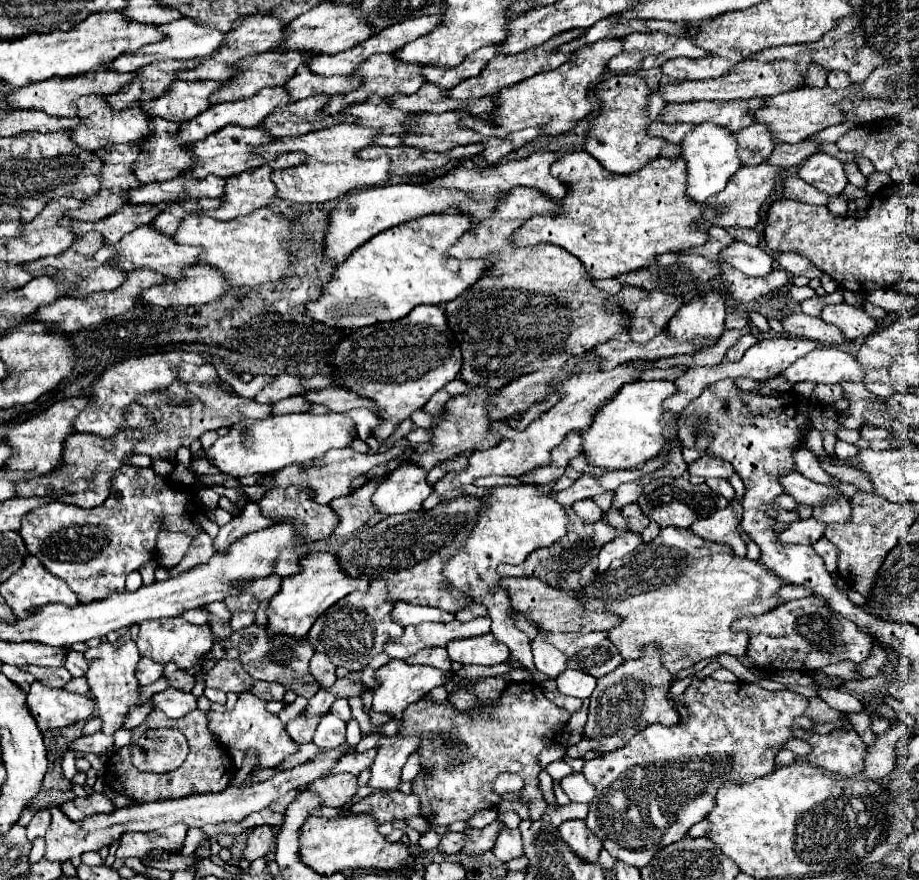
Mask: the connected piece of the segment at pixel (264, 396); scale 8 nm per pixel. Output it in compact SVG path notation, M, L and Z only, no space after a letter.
M278 375L276 381L272 385L264 387L254 399L258 403L276 403L280 399L286 399L286 397L292 397L292 395L300 395L304 391L306 391L306 387L302 387L298 377L294 377L294 375Z

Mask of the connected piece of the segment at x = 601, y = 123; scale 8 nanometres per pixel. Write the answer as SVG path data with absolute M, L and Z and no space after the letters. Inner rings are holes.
M614 75L606 81L602 81L598 87L598 97L602 101L600 105L600 115L592 123L588 131L588 139L584 143L584 149L596 157L610 173L632 173L642 169L648 161L660 157L662 145L666 145L660 137L650 137L648 135L648 97L650 97L650 87L646 85L646 79L640 75Z

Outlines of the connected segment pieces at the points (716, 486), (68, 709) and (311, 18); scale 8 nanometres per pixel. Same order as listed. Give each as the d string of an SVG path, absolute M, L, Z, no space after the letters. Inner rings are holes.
M706 479L706 485L708 485L714 493L726 497L726 501L732 501L732 499L734 499L734 489L732 489L732 485L728 483L728 479Z
M34 681L26 695L28 709L36 719L40 731L68 727L92 717L95 701L80 693L48 687L42 681Z
M326 1L310 11L306 11L304 15L296 17L292 23L288 23L286 27L286 41L282 43L280 49L298 49L298 51L316 51L316 53L338 53L344 49L352 49L354 45L360 45L362 41L366 41L368 37L372 37L376 33L376 29L372 27L370 21L362 19L356 11L352 3L344 3L344 1Z

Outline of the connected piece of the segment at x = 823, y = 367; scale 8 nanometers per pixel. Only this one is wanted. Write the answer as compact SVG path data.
M820 347L798 359L784 373L788 383L812 381L812 383L836 383L842 385L846 381L862 383L864 373L858 359L838 347Z

